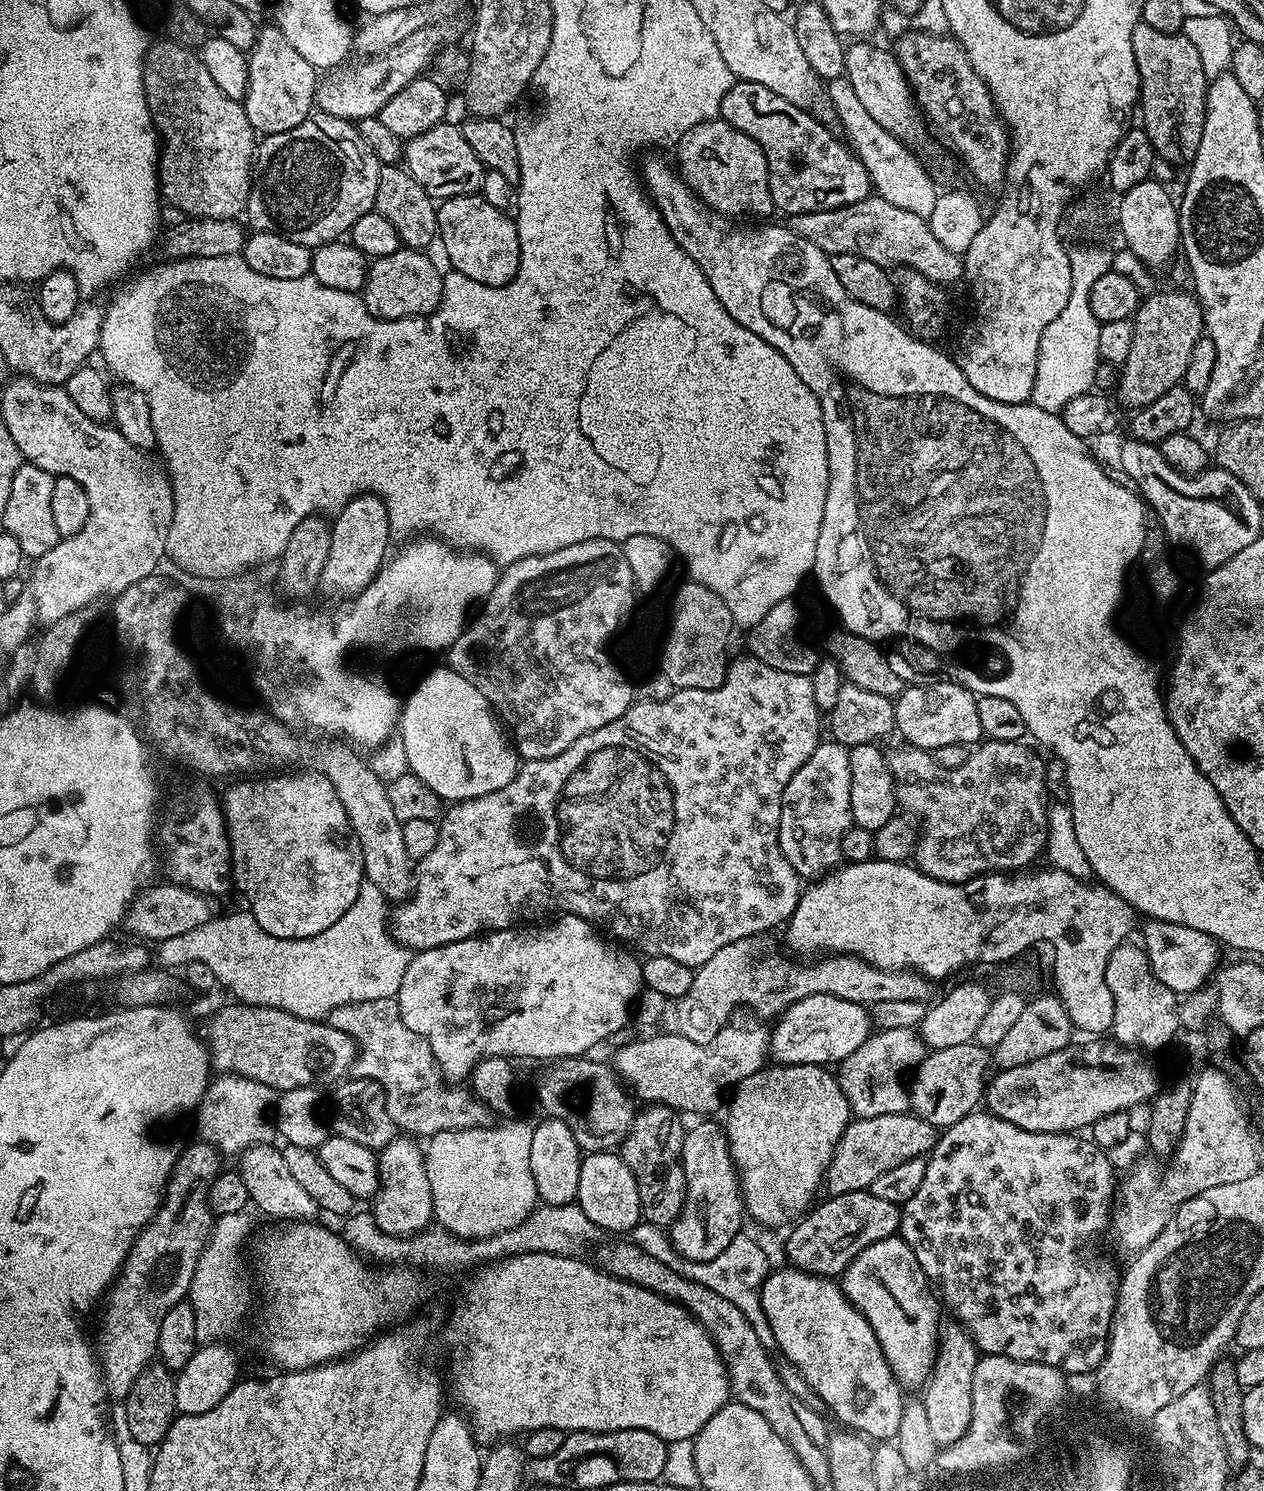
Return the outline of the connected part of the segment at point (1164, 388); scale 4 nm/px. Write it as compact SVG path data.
M1191 291L1188 292L1156 292L1153 296L1145 295L1141 299L1140 307L1131 319L1134 326L1134 342L1126 362L1122 365L1124 372L1120 376L1121 405L1129 404L1132 410L1146 407L1162 394L1166 394L1172 387L1179 385L1184 379L1189 364L1194 359L1192 351L1197 348L1204 332L1204 311L1200 309L1200 302Z

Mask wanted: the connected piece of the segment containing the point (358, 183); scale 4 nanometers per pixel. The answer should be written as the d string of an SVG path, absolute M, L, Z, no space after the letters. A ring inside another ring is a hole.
M325 112L306 117L294 130L264 136L254 153L252 189L248 191L247 223L258 232L277 232L290 242L298 242L313 250L347 237L354 222L362 214L373 211L378 194L378 178L382 163L361 138L357 125Z

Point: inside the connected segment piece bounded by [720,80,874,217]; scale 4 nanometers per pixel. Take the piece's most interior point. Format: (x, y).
(810, 170)

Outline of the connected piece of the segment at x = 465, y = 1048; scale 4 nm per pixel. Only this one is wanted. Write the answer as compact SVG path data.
M564 916L557 920L560 920L557 924L544 924L541 928L532 928L536 926L501 928L499 932L486 932L458 942L450 942L446 946L417 952L409 959L406 975L402 978L402 986L394 999L400 1008L402 1022L406 1022L406 1026L410 1030L414 1030L414 1034L421 1036L428 1044L436 1059L436 1067L440 1069L441 1077L445 1081L467 1081L471 1077L472 1067L491 1056L503 1056L505 1058L513 1058L512 1056L552 1056L548 1058L584 1056L591 1053L588 1051L595 1044L600 1044L603 1040L610 1039L615 1032L623 1030L624 1023L628 1020L628 1011L631 1008L633 1011L634 1001L642 991L641 961L631 951L609 942L603 935L598 934L597 929L587 920L577 916Z

